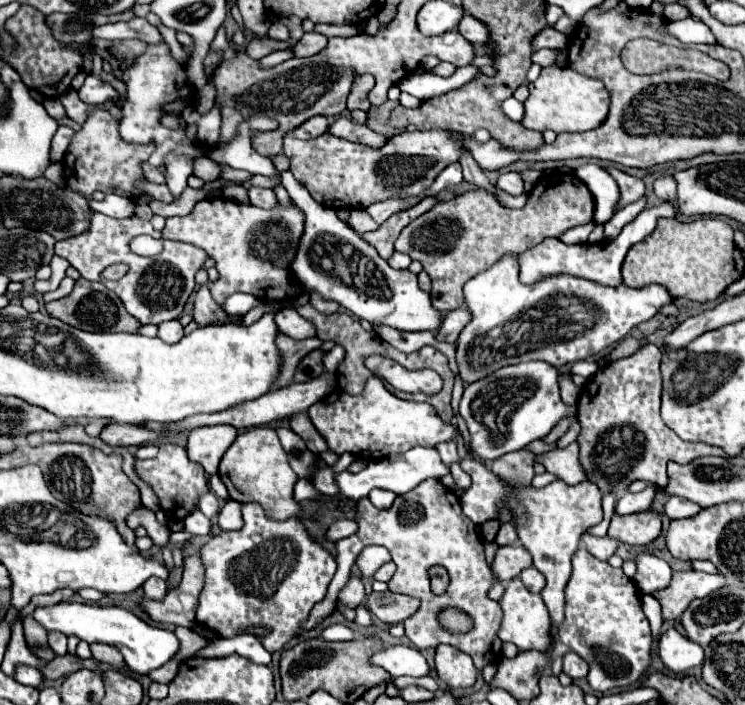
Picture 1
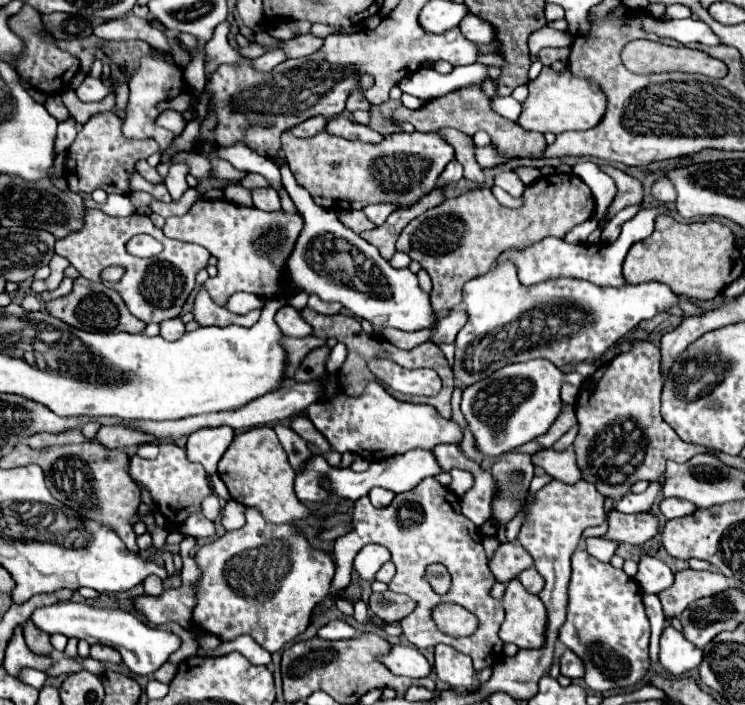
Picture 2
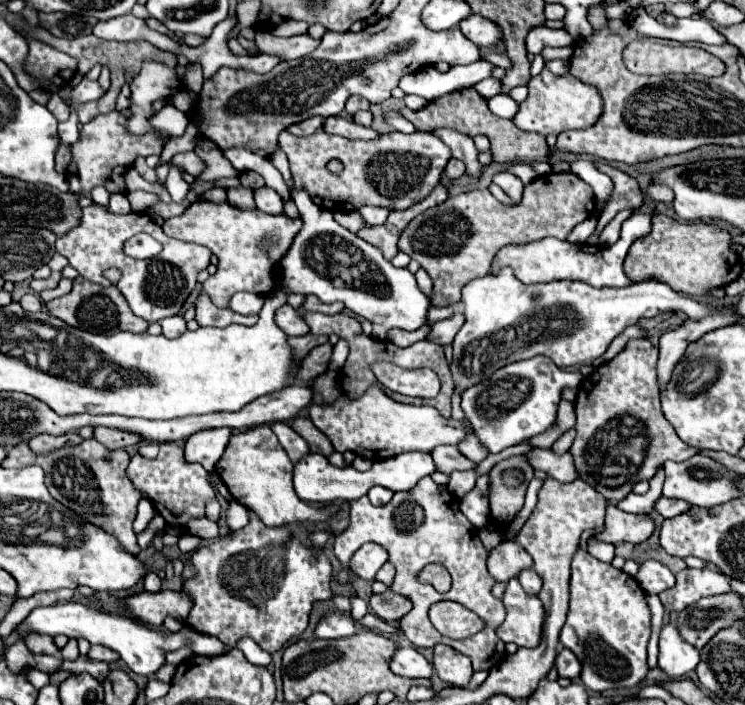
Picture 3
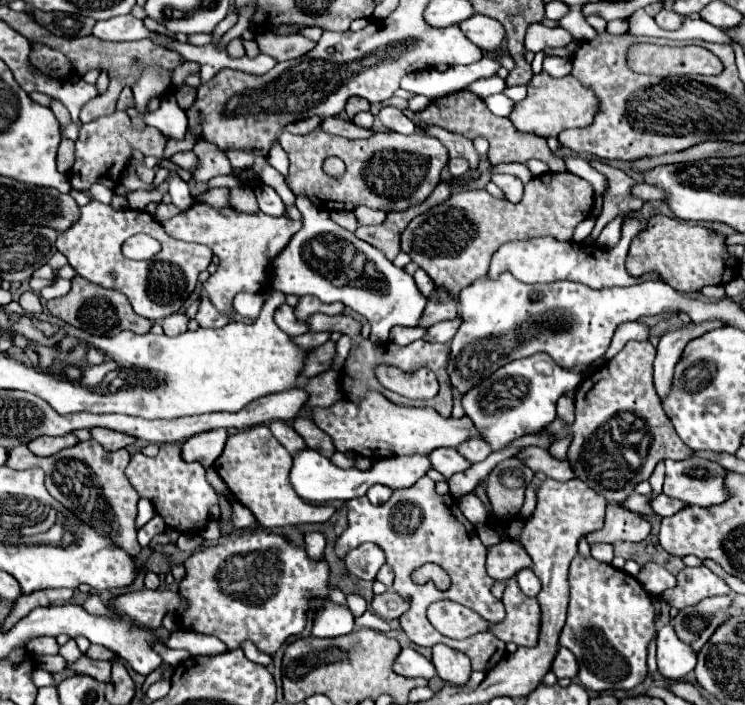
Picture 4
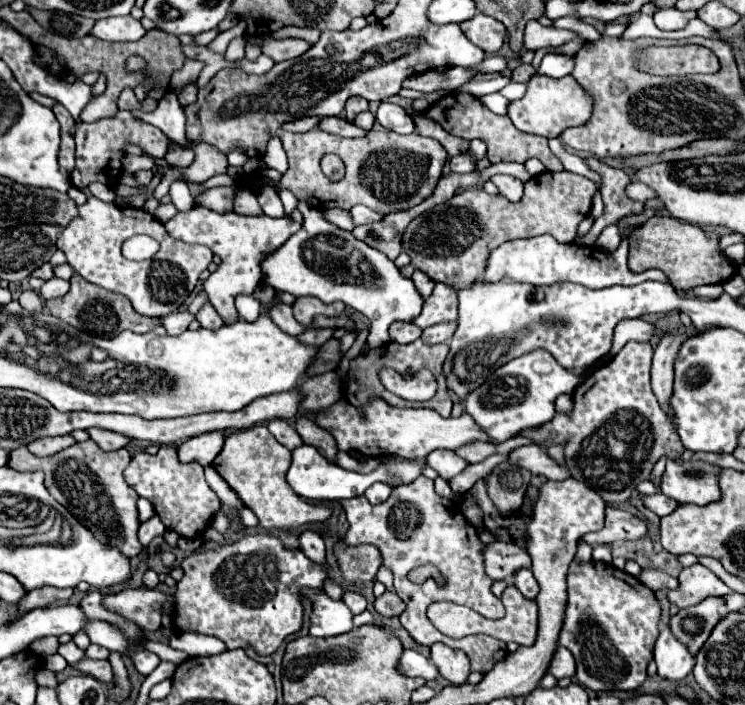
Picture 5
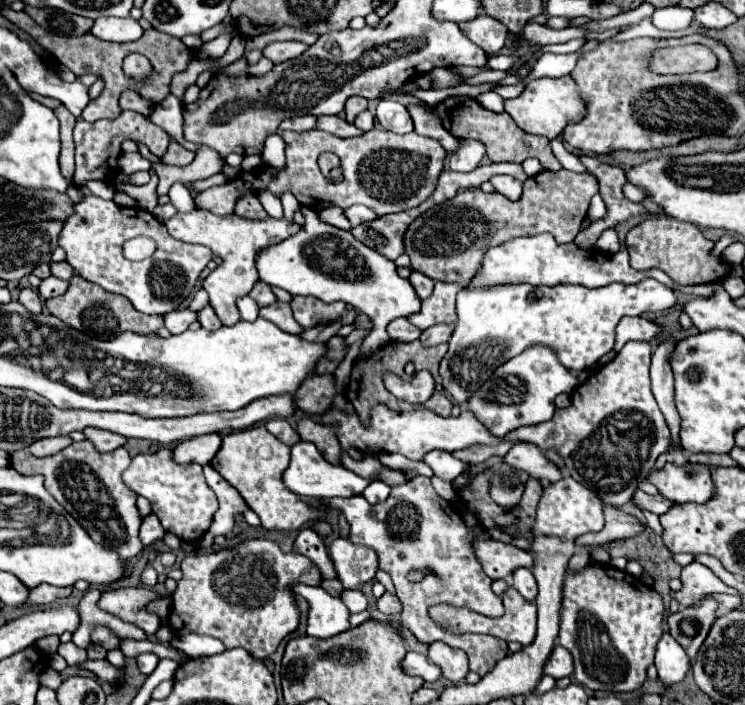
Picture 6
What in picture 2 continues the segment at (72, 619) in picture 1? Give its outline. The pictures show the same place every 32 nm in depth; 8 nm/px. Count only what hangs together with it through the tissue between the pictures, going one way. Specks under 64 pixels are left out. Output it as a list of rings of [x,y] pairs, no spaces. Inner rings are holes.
[[[58,602],[54,606],[44,606],[36,608],[30,616],[32,624],[46,632],[46,634],[64,634],[68,638],[82,638],[88,644],[104,644],[122,654],[124,664],[134,672],[134,674],[144,674],[152,676],[172,652],[178,650],[178,636],[168,632],[168,630],[158,630],[150,628],[142,620],[138,620],[134,614],[124,612],[124,610],[104,610],[104,608],[94,608],[88,604],[76,604],[76,602]]]

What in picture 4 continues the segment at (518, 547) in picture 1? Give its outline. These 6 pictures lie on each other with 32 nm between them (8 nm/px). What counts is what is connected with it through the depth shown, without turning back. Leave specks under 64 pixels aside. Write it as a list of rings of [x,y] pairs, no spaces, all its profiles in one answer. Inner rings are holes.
[[[514,540],[498,542],[488,548],[488,560],[486,570],[488,576],[494,580],[508,580],[514,574],[518,574],[522,568],[530,568],[532,560],[522,544]]]

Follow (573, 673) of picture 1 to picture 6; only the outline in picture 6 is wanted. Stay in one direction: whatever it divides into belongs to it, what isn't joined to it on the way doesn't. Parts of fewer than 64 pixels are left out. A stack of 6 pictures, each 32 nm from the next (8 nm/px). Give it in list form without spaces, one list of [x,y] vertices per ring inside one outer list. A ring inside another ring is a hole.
[[[554,646],[552,654],[546,660],[544,674],[552,676],[552,678],[564,678],[564,676],[570,676],[572,672],[574,672],[574,666],[570,662],[570,652],[562,646]]]

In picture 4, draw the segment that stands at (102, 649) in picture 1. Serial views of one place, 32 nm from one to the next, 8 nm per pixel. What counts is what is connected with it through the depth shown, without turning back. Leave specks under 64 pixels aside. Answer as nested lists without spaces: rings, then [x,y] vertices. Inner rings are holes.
[[[92,644],[92,646],[88,648],[86,656],[88,656],[88,658],[94,658],[94,660],[112,660],[114,652],[110,652],[110,650],[102,648],[102,646],[96,646],[96,644]]]

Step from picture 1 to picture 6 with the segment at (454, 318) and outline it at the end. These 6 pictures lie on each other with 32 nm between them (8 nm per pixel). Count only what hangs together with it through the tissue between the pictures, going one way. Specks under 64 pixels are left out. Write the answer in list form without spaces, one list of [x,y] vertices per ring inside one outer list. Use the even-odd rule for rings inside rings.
[[[438,324],[438,326],[432,326],[432,328],[424,330],[422,336],[420,336],[422,346],[430,348],[430,346],[436,346],[440,342],[448,342],[450,334],[452,334],[452,328],[454,328],[452,324]]]

